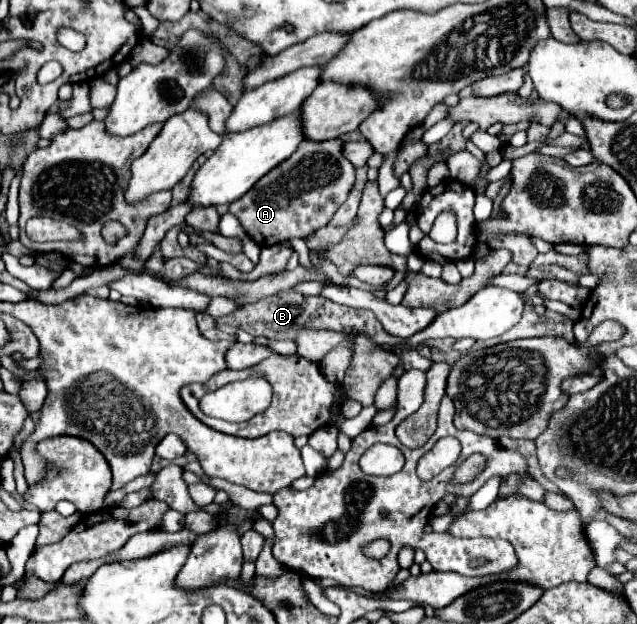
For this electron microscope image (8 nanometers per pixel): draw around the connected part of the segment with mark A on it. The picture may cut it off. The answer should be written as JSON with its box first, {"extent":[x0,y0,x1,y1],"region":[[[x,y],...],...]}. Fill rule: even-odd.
{"extent":[229,139,355,247],"region":[[[341,139],[327,141],[303,141],[295,155],[287,161],[279,163],[243,201],[235,201],[229,205],[229,213],[233,213],[247,235],[257,241],[261,247],[283,243],[295,237],[307,237],[313,231],[325,227],[335,211],[345,203],[351,187],[355,183],[355,167],[343,155]]]}

